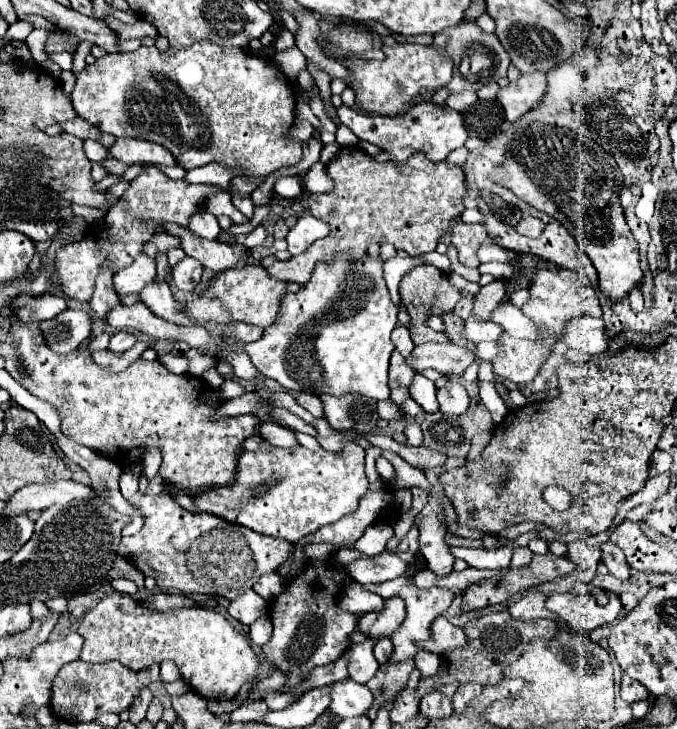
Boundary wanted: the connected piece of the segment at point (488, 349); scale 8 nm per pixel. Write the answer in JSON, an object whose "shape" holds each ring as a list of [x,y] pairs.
{"shape":[[[497,341],[477,343],[477,357],[479,357],[481,361],[491,361],[497,351],[499,351],[499,343],[497,343]]]}

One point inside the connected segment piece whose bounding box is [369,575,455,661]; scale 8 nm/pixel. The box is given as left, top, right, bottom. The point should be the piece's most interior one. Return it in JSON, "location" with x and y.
{"location":[423,605]}

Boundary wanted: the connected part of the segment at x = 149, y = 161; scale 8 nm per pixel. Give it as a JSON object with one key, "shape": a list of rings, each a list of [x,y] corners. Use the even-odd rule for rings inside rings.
{"shape":[[[119,137],[113,147],[109,147],[109,153],[123,161],[123,163],[145,163],[145,165],[175,165],[173,155],[161,147],[159,143],[151,143],[145,139],[129,139]]]}

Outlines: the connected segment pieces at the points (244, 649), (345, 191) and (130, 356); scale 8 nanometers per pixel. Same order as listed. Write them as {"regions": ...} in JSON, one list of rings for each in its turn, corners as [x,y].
{"regions":[[[[113,593],[95,609],[83,615],[79,633],[85,639],[81,659],[103,663],[115,659],[133,671],[141,671],[165,659],[175,661],[181,677],[205,699],[231,701],[243,685],[255,687],[261,681],[261,661],[235,627],[219,613],[203,607],[157,611],[139,605],[133,597]]],[[[343,147],[339,157],[327,165],[329,177],[335,181],[335,189],[331,193],[321,193],[321,195],[311,195],[309,197],[309,211],[313,217],[327,221],[331,231],[325,239],[315,241],[305,253],[291,257],[289,261],[275,261],[267,271],[273,279],[281,279],[285,283],[299,283],[305,285],[313,273],[313,267],[317,261],[329,261],[335,259],[343,253],[363,257],[369,243],[391,243],[395,249],[406,251],[412,257],[420,257],[425,253],[435,251],[439,239],[447,233],[449,223],[461,215],[463,211],[463,191],[465,191],[465,177],[461,167],[449,167],[445,161],[441,163],[431,163],[425,159],[425,155],[417,153],[413,155],[407,165],[393,165],[389,161],[377,163],[369,155],[365,155],[357,147]]],[[[137,341],[135,347],[131,347],[129,351],[121,353],[121,355],[117,355],[117,353],[113,353],[109,349],[103,349],[103,351],[93,351],[91,357],[93,357],[95,363],[99,363],[103,367],[109,367],[111,371],[119,373],[119,371],[125,371],[135,359],[139,359],[141,353],[145,349],[149,349],[149,347],[153,347],[153,343],[149,343],[149,341]]]]}

